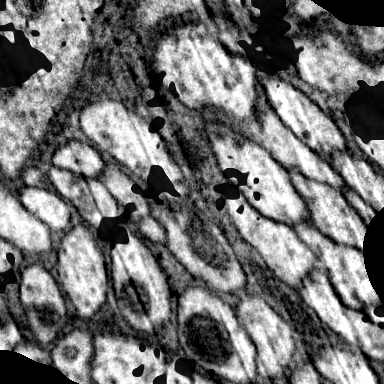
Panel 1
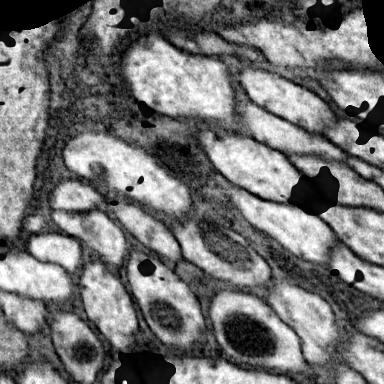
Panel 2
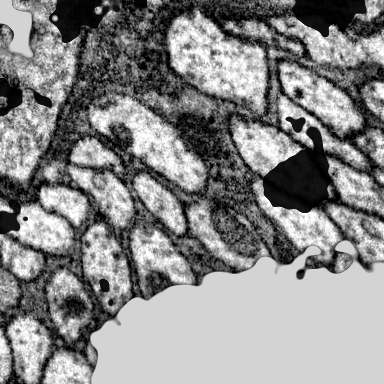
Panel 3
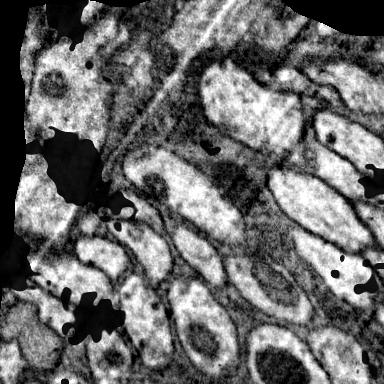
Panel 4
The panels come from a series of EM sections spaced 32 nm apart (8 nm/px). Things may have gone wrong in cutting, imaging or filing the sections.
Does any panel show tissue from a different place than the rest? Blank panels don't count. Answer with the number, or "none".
none

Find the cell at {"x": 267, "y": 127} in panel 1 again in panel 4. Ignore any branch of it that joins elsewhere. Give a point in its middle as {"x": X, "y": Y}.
{"x": 339, "y": 173}

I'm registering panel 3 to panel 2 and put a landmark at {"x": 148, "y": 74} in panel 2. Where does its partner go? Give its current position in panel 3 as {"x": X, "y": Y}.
{"x": 186, "y": 44}

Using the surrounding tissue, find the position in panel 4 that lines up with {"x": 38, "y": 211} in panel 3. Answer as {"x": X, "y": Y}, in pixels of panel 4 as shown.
{"x": 75, "y": 264}

